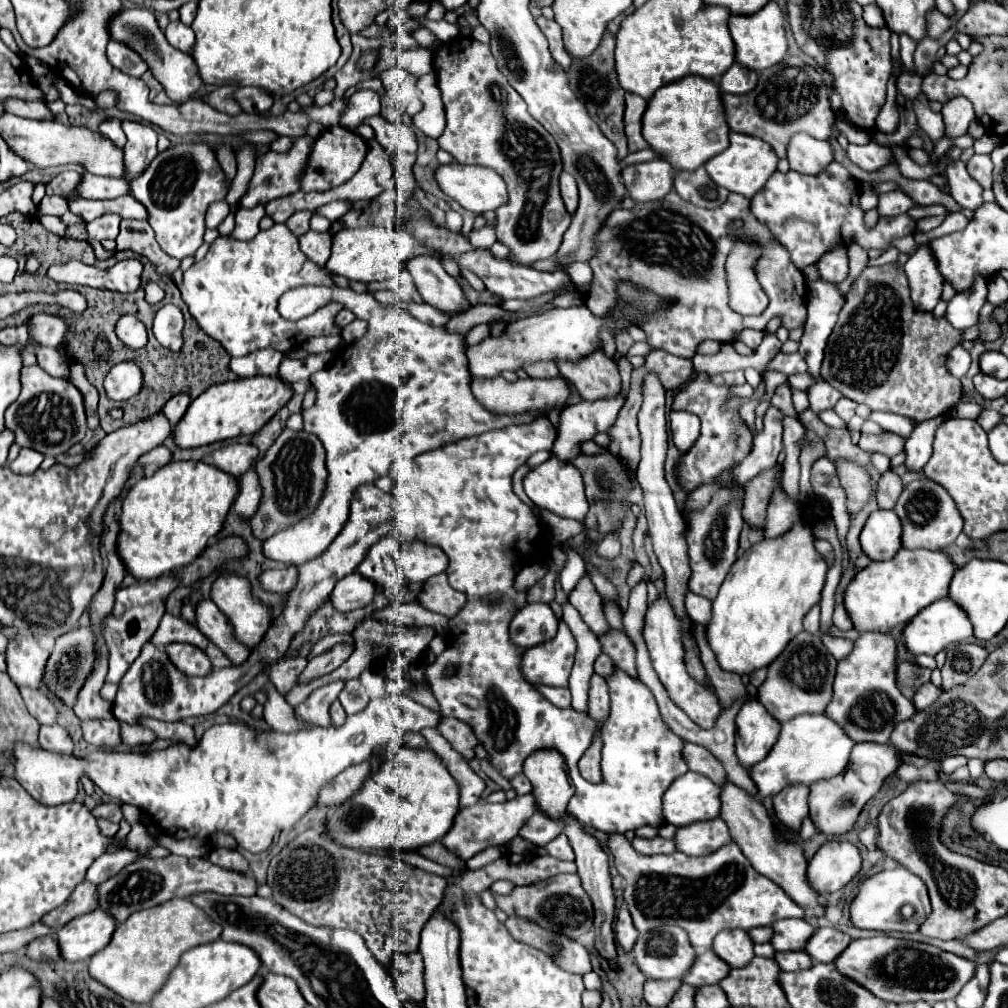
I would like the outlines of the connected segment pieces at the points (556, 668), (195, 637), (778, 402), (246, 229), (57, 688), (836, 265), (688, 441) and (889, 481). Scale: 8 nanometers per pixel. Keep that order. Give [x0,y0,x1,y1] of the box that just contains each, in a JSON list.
[[521,622,575,686],[151,614,207,650],[771,384,799,418],[229,208,265,240],[45,628,97,706],[817,250,849,284],[669,412,699,452],[875,470,903,508]]

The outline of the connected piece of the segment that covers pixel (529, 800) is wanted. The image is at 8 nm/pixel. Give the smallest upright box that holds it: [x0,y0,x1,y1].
[443,794,537,858]

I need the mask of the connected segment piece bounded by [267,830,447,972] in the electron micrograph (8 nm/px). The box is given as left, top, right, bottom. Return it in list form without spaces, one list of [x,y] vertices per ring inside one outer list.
[[[307,830],[299,834],[293,842],[289,842],[269,864],[267,870],[267,886],[271,888],[271,900],[281,904],[285,910],[301,918],[311,926],[325,928],[343,928],[357,932],[375,960],[387,970],[393,970],[393,960],[397,952],[417,952],[419,948],[419,932],[427,922],[429,914],[441,904],[445,892],[445,878],[437,874],[429,874],[421,868],[415,868],[407,862],[401,862],[397,856],[387,852],[357,852],[351,848],[343,848],[339,844],[329,842],[319,830]]]

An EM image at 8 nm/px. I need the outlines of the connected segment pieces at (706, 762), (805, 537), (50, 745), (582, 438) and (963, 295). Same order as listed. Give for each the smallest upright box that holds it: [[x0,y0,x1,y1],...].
[[681,742,725,786],[707,520,827,674],[39,724,73,754],[551,396,623,462],[945,274,987,330]]

